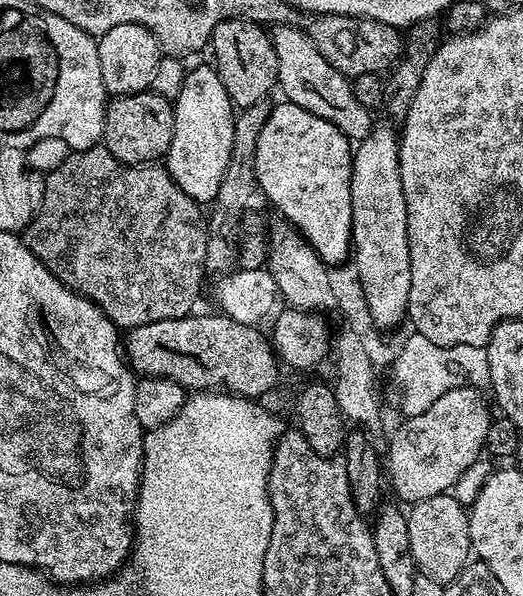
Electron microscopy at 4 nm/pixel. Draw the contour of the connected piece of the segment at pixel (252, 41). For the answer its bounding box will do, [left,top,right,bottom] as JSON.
[208,19,278,108]

